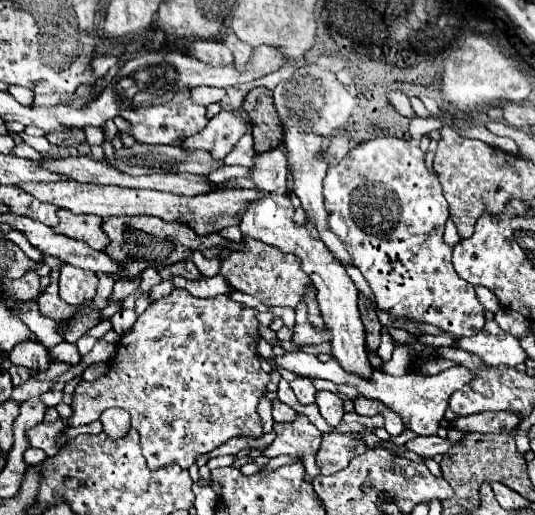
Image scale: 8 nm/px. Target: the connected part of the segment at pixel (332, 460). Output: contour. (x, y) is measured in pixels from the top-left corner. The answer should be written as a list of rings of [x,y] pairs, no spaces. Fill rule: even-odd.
[[[366,428],[360,434],[352,434],[352,432],[326,432],[322,434],[322,446],[318,450],[318,466],[320,466],[320,474],[334,474],[342,468],[348,466],[348,462],[354,456],[360,456],[368,450],[364,436],[372,434],[374,428]]]

